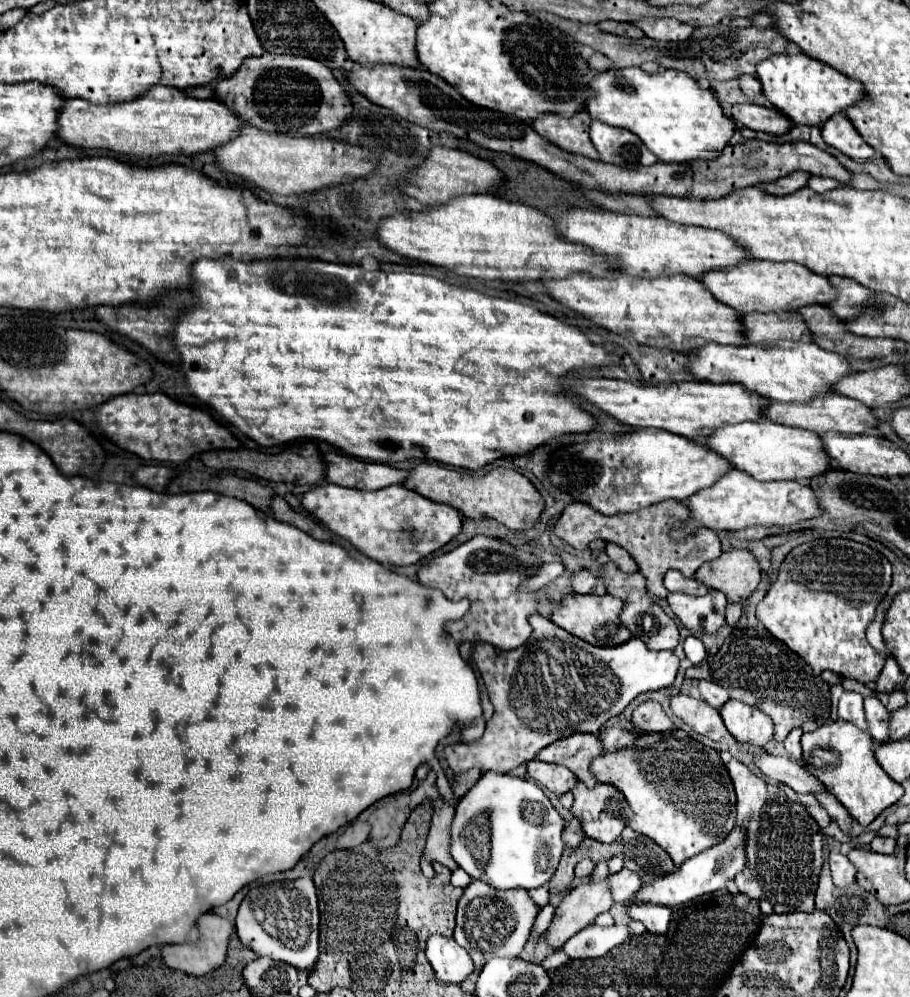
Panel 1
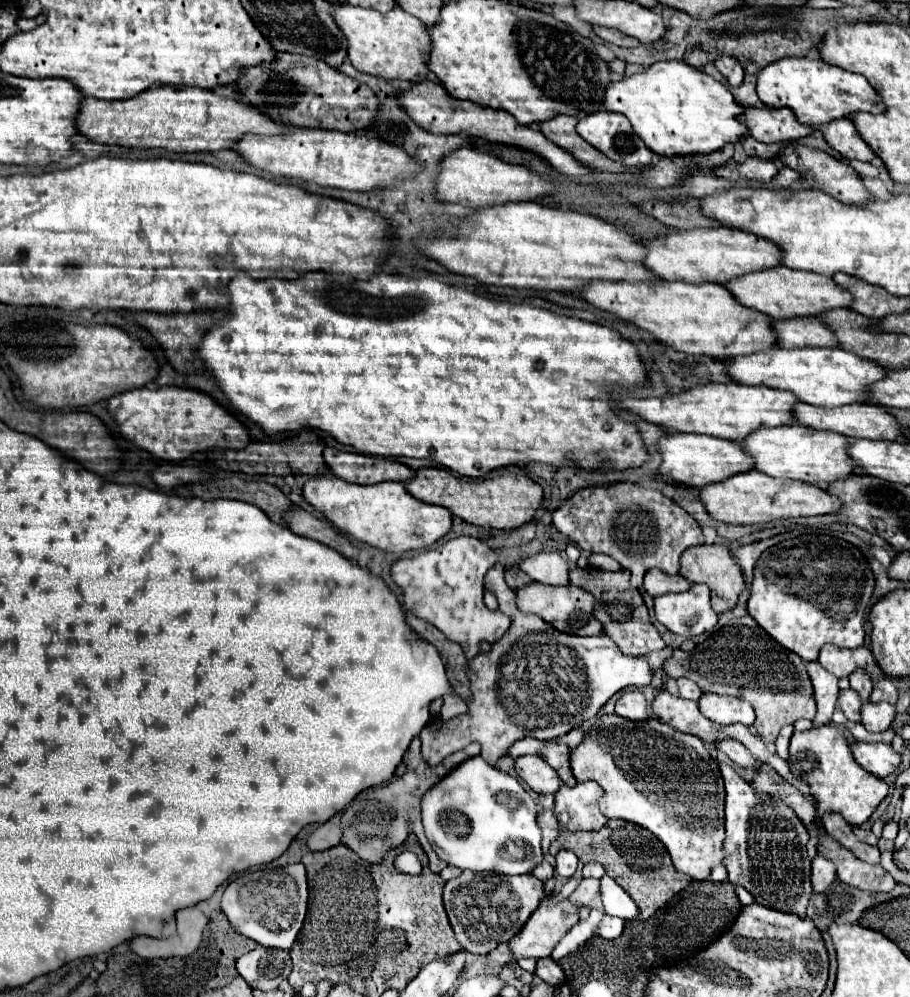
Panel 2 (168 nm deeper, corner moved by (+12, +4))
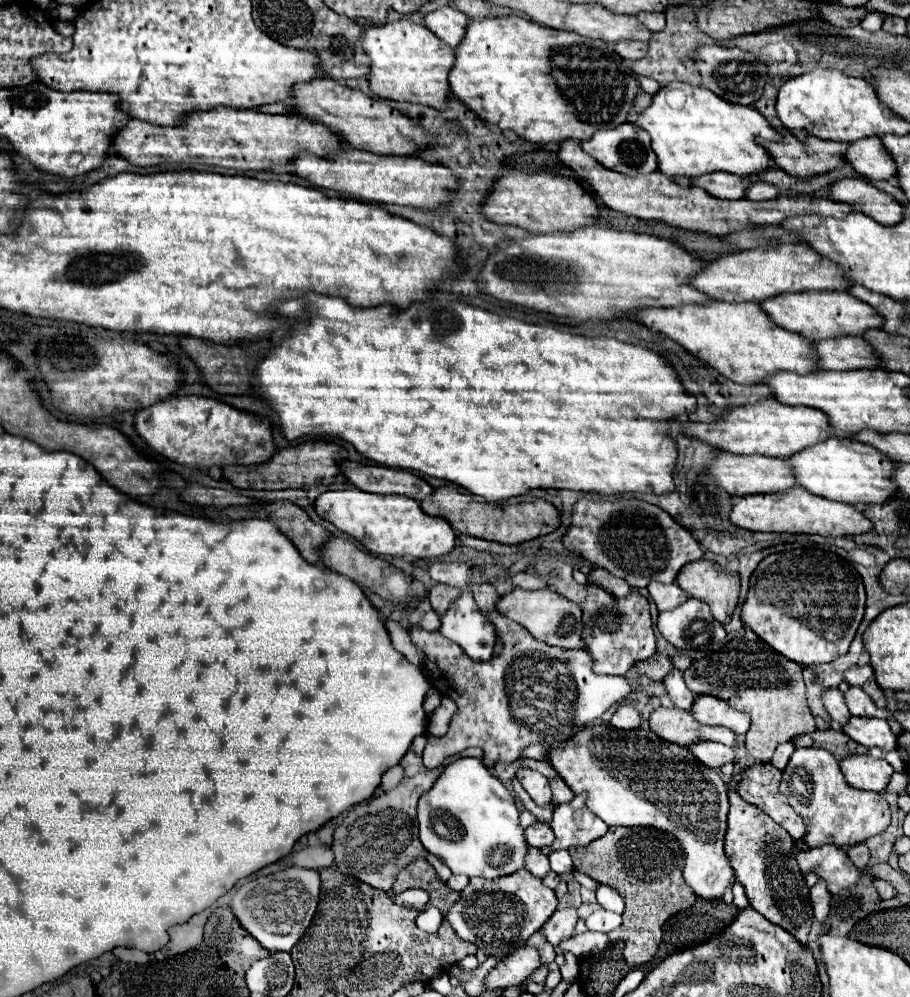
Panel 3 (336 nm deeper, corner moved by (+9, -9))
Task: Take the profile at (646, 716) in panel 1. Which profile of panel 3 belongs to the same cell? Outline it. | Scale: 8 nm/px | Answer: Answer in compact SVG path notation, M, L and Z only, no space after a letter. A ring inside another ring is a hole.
M621 704L621 706L615 710L613 718L609 720L609 724L611 724L611 726L621 728L621 730L637 728L637 726L639 726L639 722L641 722L639 712L637 712L633 706L627 706L627 704Z

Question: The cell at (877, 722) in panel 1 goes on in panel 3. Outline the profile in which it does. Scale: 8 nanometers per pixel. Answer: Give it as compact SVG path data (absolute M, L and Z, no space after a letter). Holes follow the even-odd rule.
M827 688L823 694L821 694L821 700L823 700L823 706L825 710L829 712L831 720L839 722L839 724L847 724L851 714L849 714L849 708L845 706L845 700L843 700L843 692L839 688Z

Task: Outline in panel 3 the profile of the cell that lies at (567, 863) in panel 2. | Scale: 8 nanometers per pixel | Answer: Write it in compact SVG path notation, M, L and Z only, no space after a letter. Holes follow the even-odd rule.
M553 850L549 854L549 860L551 860L551 870L557 874L569 874L573 870L573 862L567 850Z

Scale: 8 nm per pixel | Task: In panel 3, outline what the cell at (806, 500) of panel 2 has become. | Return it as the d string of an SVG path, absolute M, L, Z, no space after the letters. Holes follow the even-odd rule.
M801 486L781 494L755 494L737 498L729 518L735 526L751 532L791 532L791 534L819 534L837 538L837 536L857 536L873 530L869 518L865 518L865 514L855 506L819 498Z

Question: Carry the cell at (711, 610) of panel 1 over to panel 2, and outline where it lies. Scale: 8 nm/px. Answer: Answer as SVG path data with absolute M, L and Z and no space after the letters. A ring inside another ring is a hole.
M692 585L686 593L668 593L654 597L656 619L672 633L696 637L710 631L718 623L718 615L710 607L710 589Z

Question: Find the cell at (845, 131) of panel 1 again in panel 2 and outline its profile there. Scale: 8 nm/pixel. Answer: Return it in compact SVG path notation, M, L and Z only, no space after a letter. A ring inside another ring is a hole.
M834 119L834 123L826 123L826 127L822 127L822 133L826 143L842 157L872 161L874 151L866 143L862 143L862 137L858 135L850 119Z

